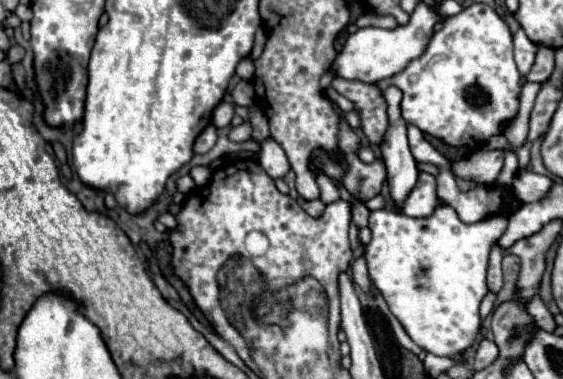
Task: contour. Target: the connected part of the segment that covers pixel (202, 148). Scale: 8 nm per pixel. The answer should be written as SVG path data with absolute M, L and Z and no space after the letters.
M213 125L207 126L203 132L197 137L194 143L194 153L204 154L208 152L217 140L217 129Z

